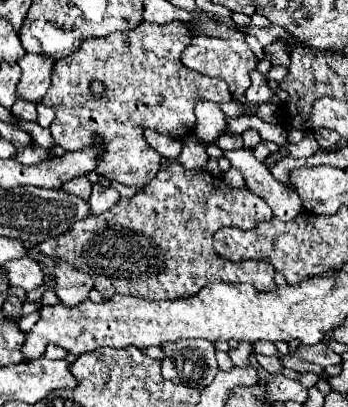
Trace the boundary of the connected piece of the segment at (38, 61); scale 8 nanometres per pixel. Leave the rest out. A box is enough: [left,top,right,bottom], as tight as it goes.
[17,53,55,101]

